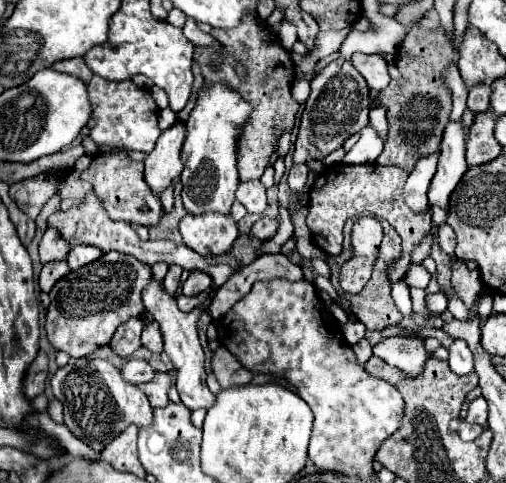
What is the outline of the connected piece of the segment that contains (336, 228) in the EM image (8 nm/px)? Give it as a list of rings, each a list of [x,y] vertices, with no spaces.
[[[376,162],[374,164],[360,164],[360,166],[334,164],[324,170],[326,172],[322,172],[316,178],[316,184],[310,190],[310,204],[308,204],[310,214],[306,218],[306,224],[310,228],[314,244],[330,256],[340,254],[342,252],[342,238],[344,238],[342,230],[344,230],[344,224],[348,218],[384,216],[402,238],[402,254],[394,264],[388,266],[388,278],[390,278],[390,282],[402,280],[410,268],[412,248],[428,234],[430,218],[432,218],[430,208],[426,208],[424,212],[414,212],[406,206],[404,196],[402,196],[402,188],[406,184],[408,172],[404,172],[402,168],[394,168],[394,166],[386,168]]]

